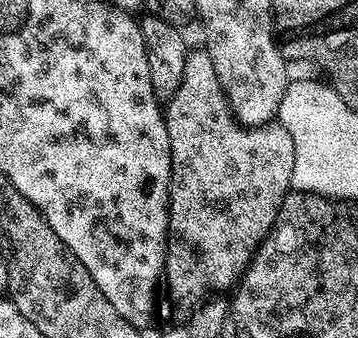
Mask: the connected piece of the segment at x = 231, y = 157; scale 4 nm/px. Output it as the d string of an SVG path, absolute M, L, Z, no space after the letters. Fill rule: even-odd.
M191 48L184 59L184 79L180 83L180 88L176 90L176 95L165 102L164 116L168 127L168 143L170 144L170 214L168 215L168 231L166 232L166 272L164 274L164 289L170 292L175 303L190 311L197 310L203 302L211 295L222 295L220 293L233 290L238 282L242 280L250 265L250 260L254 258L254 253L262 246L262 240L270 233L276 223L276 215L284 203L284 199L292 192L292 171L296 163L296 147L292 147L292 135L277 123L269 125L256 125L247 127L238 124L234 120L234 112L230 109L228 99L220 87L220 79L216 79L216 67L212 59L206 54L205 48Z

